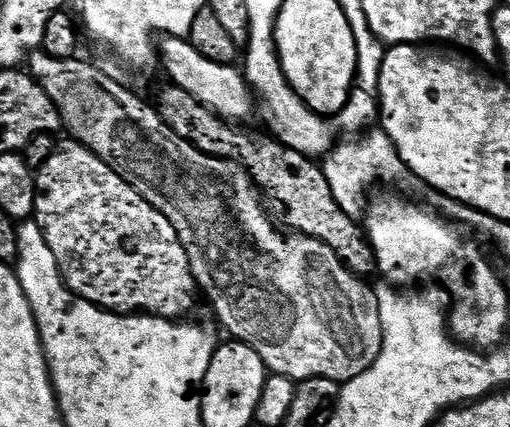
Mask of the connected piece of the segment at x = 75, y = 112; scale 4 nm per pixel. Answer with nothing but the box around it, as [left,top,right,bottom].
[29,50,383,382]

